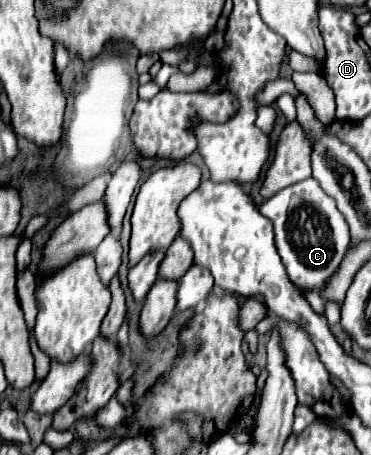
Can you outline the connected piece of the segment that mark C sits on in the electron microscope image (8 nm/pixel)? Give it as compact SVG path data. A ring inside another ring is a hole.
M305 179L281 189L256 207L275 227L277 253L283 259L291 283L301 289L325 289L349 247L349 227L335 207L335 199L331 199L315 179Z

